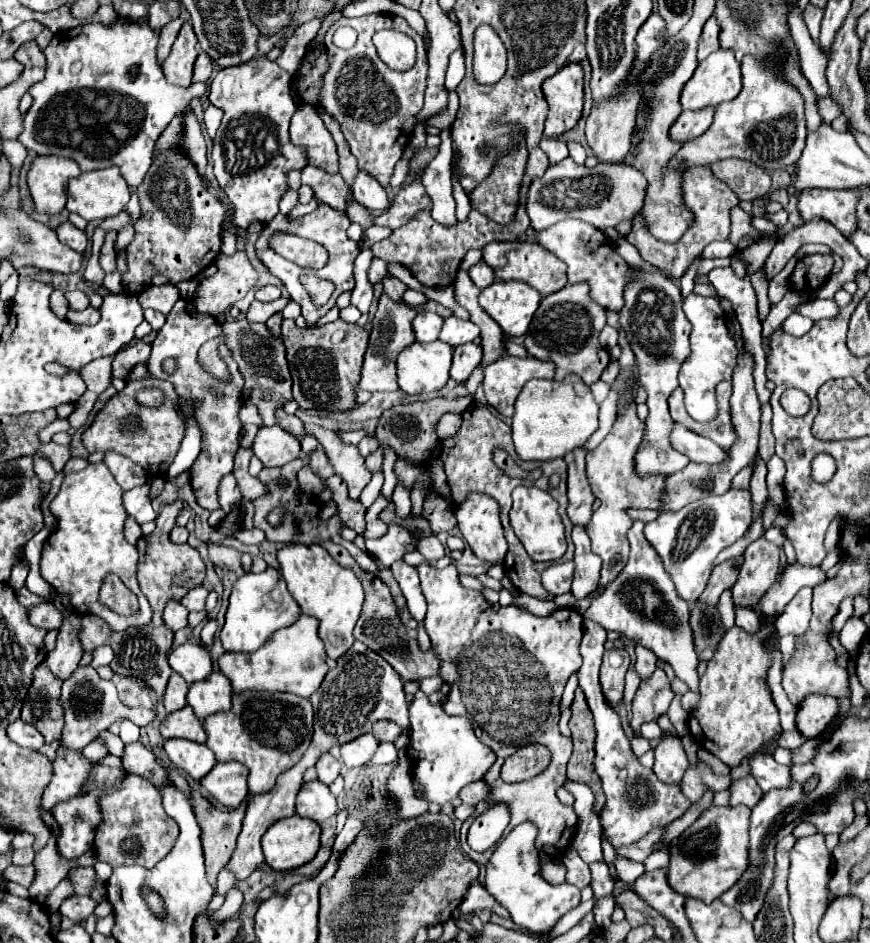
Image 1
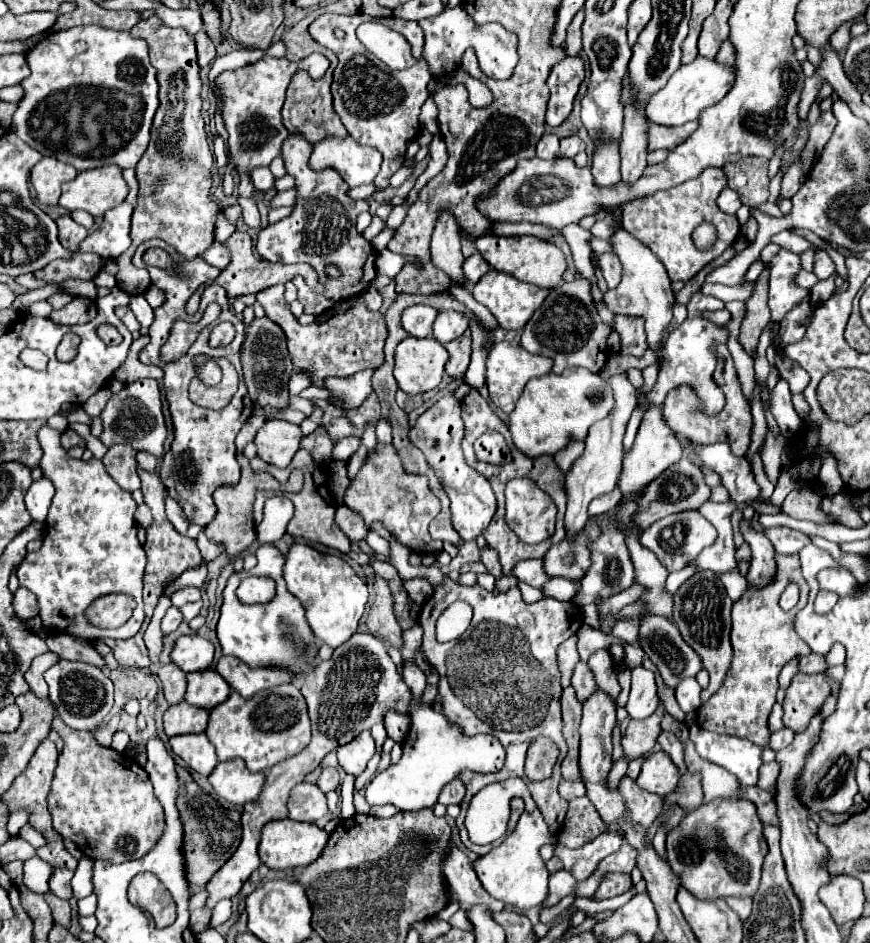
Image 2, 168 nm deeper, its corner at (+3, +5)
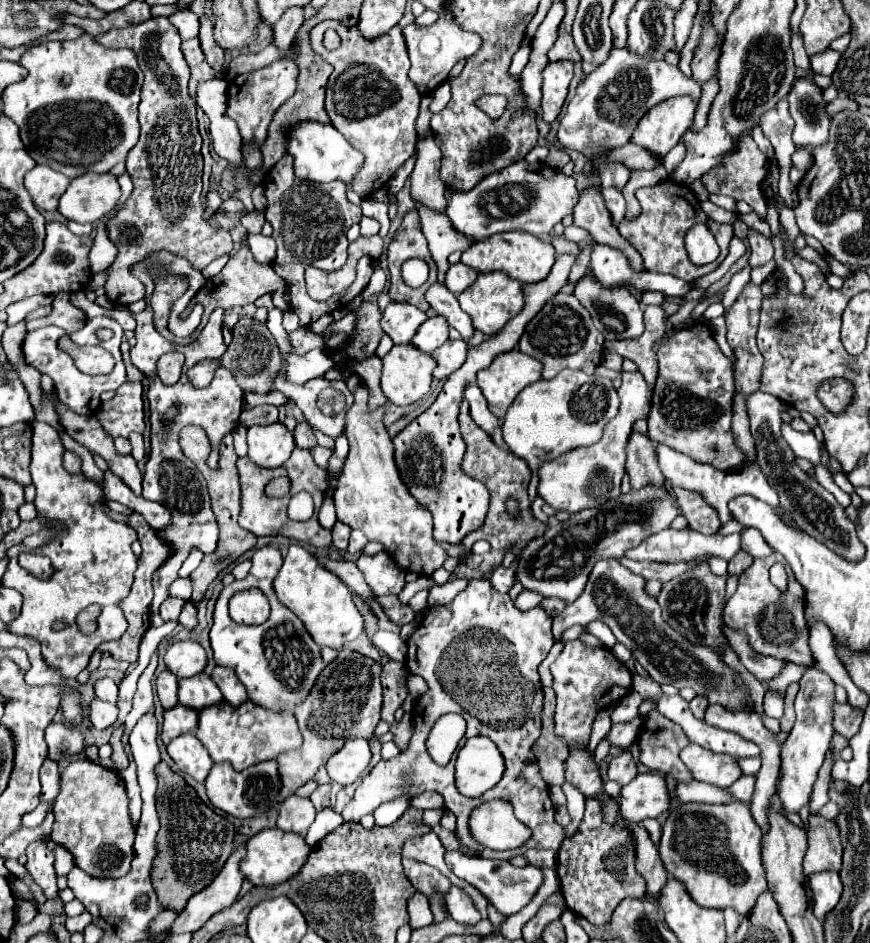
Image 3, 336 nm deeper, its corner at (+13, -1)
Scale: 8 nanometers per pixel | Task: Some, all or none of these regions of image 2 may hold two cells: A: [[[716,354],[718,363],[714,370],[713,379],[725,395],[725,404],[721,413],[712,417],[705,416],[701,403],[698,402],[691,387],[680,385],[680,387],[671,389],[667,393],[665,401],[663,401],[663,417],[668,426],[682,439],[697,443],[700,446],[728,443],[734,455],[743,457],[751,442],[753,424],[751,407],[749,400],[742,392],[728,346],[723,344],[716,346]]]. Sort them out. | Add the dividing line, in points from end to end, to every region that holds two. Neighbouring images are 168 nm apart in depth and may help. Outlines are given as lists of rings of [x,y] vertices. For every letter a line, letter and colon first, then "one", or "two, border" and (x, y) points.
A: one

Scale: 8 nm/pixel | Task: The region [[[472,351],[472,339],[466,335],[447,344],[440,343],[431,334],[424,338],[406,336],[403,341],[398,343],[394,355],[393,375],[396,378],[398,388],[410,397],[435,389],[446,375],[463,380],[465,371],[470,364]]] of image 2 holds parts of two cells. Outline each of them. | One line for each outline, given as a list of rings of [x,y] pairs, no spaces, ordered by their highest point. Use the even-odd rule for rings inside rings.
[[[431,334],[424,338],[406,336],[403,341],[398,343],[394,355],[393,375],[398,388],[407,393],[409,397],[435,389],[446,376],[445,365],[449,357],[450,354],[446,350],[445,344],[440,343]]]
[[[466,335],[458,337],[445,344],[450,354],[445,365],[445,374],[454,379],[463,380],[465,371],[468,369],[472,356],[472,339]]]

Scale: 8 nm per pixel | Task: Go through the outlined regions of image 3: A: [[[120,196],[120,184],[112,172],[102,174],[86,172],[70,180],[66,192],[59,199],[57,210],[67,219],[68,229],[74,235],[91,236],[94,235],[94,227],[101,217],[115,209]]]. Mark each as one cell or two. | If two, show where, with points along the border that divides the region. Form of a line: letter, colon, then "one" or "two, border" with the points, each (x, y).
A: two, border (67, 221), (74, 220), (94, 225)

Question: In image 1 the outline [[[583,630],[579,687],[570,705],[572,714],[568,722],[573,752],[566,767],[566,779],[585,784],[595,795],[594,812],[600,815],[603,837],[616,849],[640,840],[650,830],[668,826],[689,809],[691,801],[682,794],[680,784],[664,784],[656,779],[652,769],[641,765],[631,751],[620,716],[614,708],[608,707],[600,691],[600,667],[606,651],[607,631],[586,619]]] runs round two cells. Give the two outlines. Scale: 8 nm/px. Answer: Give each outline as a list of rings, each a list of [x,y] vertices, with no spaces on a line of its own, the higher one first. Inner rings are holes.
[[[583,621],[580,645],[582,666],[578,671],[579,687],[584,692],[596,730],[594,767],[605,792],[605,807],[600,812],[603,837],[616,849],[646,836],[650,830],[666,827],[689,809],[691,801],[682,794],[680,784],[664,784],[656,779],[652,769],[641,765],[631,751],[630,741],[621,726],[620,716],[608,707],[600,691],[600,667],[606,651],[607,631],[600,624]]]
[[[581,687],[575,690],[570,712],[572,714],[568,725],[573,752],[566,767],[566,779],[589,787],[595,795],[594,812],[600,814],[605,807],[606,797],[601,779],[594,767],[596,730],[592,712],[588,708],[587,699]]]

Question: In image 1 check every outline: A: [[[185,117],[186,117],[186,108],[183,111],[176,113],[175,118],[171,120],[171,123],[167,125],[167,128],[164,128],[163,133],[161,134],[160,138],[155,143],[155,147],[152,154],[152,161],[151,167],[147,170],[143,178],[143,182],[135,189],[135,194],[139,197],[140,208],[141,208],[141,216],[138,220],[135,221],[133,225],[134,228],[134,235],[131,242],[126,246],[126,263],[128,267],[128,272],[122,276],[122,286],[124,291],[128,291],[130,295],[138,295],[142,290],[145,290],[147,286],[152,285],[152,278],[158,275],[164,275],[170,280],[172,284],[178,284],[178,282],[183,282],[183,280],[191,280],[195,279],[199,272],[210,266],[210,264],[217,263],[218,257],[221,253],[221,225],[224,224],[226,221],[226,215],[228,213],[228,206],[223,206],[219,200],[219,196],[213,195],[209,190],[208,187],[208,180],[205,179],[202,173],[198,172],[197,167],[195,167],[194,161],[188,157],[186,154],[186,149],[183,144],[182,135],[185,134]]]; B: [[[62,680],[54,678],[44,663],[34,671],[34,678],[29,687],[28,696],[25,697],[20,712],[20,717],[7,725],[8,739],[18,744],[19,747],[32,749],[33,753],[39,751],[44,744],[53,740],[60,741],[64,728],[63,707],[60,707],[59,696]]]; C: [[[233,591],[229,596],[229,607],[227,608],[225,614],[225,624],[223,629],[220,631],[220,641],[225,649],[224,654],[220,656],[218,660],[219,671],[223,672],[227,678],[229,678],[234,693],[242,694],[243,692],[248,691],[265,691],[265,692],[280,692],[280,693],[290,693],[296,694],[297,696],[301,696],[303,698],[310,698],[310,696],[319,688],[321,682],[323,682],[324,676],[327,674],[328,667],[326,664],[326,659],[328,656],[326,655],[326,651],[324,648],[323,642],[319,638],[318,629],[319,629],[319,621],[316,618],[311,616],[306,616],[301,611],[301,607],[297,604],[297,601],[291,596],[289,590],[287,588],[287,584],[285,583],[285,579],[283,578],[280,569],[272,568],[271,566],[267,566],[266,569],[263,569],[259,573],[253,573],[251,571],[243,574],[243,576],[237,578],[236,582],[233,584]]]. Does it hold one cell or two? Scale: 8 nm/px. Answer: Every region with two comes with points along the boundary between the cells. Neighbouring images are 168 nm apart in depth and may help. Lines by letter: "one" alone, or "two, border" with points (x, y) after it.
A: one
B: two, border (20, 716), (34, 727), (46, 743)
C: two, border (302, 613), (291, 625), (276, 631), (262, 646), (249, 654), (225, 651)

